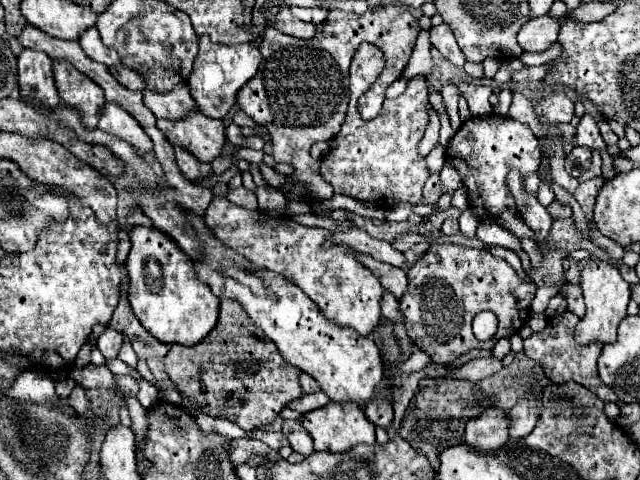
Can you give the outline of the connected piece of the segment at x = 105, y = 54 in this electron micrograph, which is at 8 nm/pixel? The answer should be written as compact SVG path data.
M96 26L86 28L86 30L80 34L78 44L80 44L82 50L84 50L92 60L96 60L96 62L102 62L102 64L106 64L106 66L112 66L112 64L118 64L118 62L120 62L116 50L112 50L112 48L108 48L108 46L102 44Z

